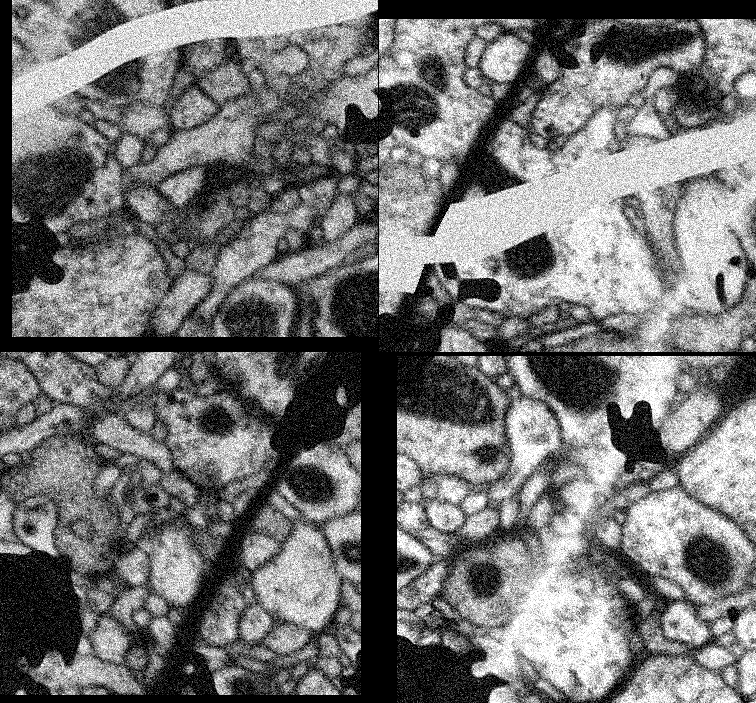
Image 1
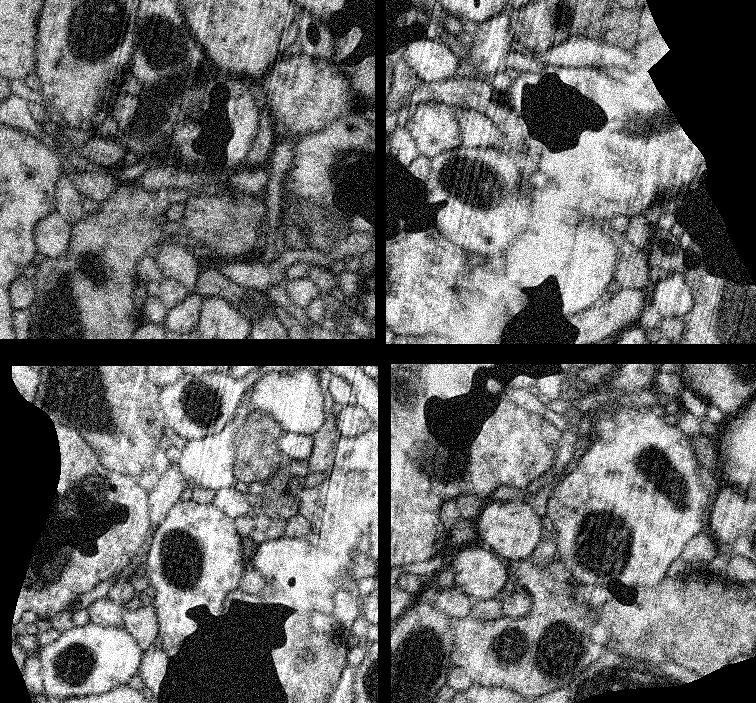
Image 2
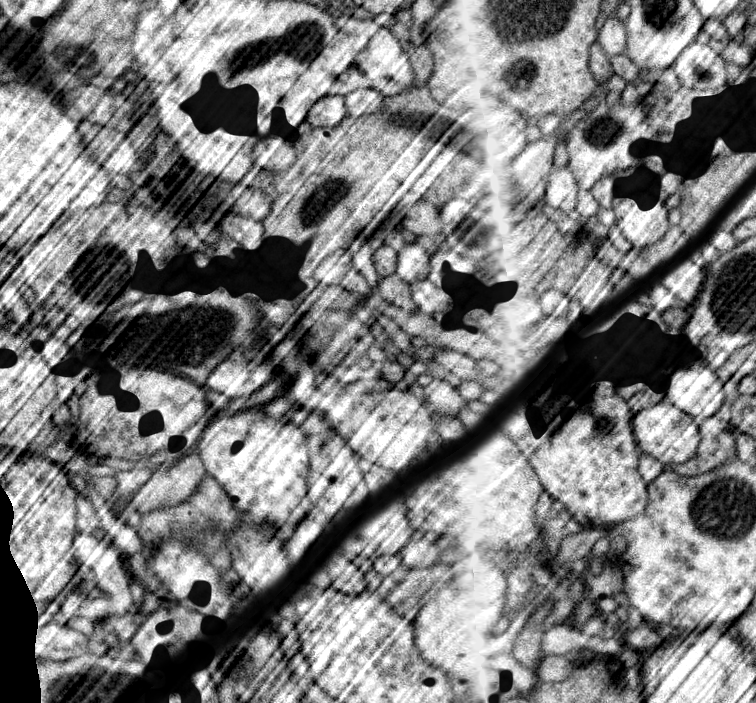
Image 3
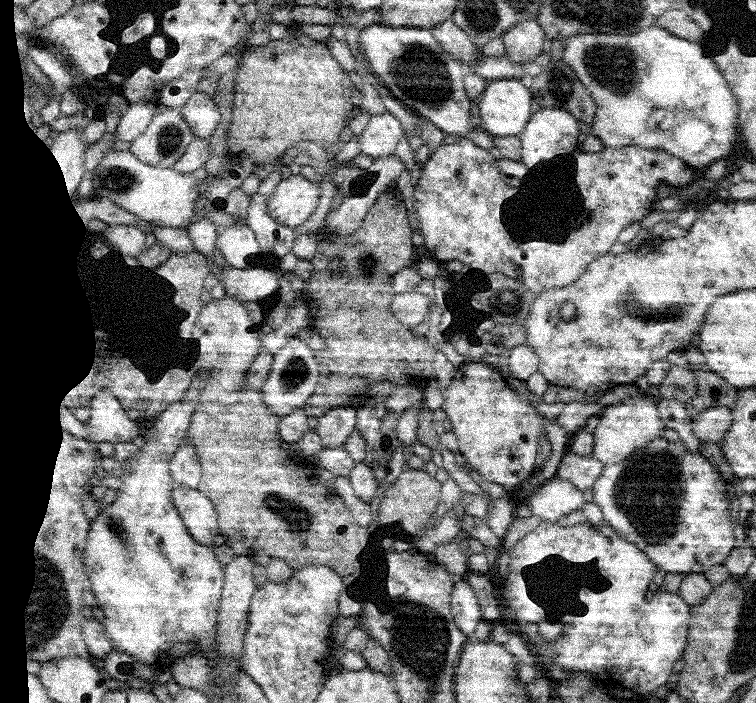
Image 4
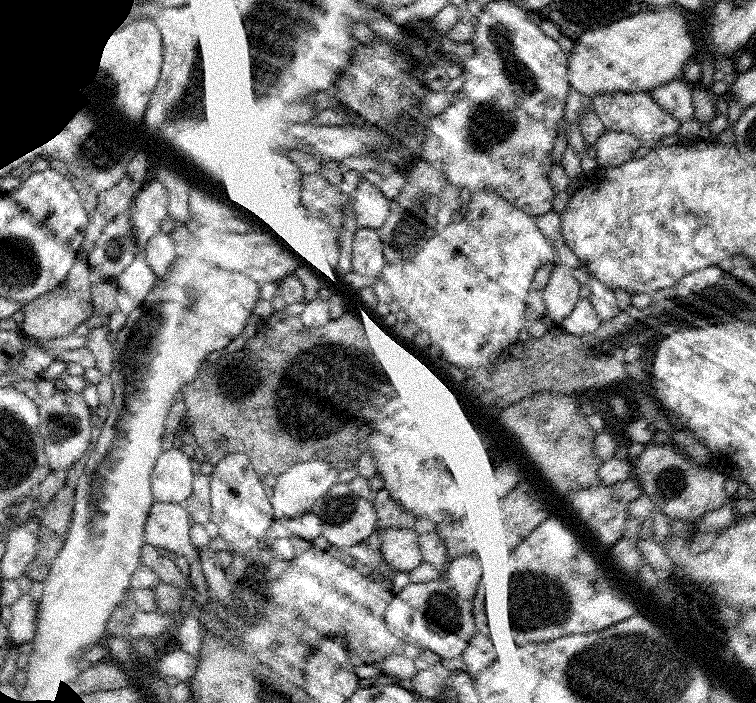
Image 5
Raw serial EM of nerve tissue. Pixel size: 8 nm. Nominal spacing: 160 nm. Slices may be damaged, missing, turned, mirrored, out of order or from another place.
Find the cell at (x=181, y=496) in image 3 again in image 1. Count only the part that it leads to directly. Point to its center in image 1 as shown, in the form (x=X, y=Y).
(x=225, y=83)

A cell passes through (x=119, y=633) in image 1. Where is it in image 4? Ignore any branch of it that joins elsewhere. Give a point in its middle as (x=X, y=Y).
(x=381, y=137)

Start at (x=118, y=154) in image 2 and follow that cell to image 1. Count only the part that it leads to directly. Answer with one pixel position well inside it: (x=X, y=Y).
(x=610, y=364)

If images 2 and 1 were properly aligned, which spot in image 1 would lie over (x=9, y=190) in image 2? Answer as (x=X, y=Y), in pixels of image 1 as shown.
(x=603, y=397)

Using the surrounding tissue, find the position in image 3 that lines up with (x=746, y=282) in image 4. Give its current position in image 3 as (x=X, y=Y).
(x=509, y=619)

